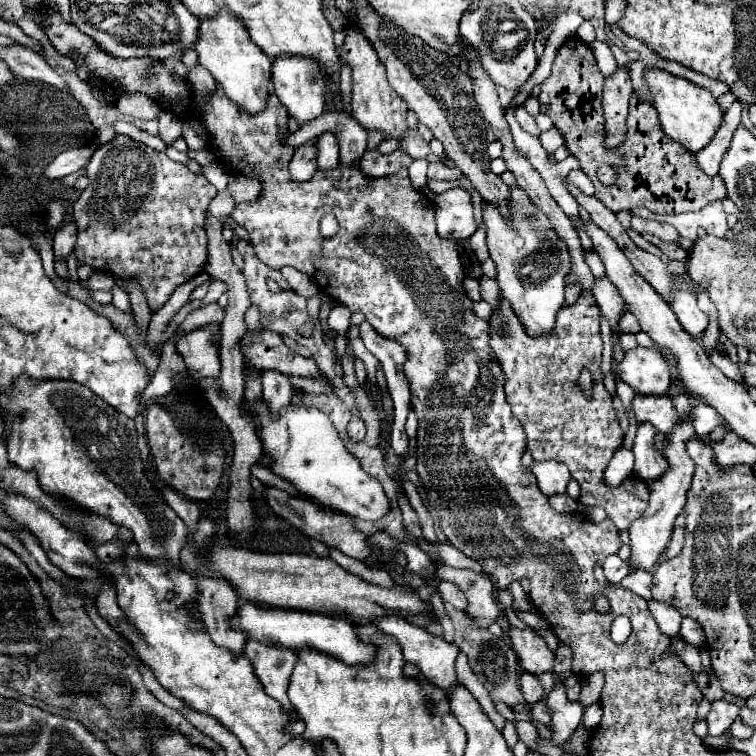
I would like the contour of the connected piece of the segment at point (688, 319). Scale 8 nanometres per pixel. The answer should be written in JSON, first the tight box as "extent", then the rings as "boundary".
{"extent":[672,287,708,337],"boundary":[[[686,287],[676,291],[672,311],[676,313],[684,331],[690,333],[692,337],[700,337],[704,333],[704,329],[708,327],[708,315],[704,311],[700,311],[700,307],[696,305],[694,293],[690,293],[690,289],[686,289]]]}

